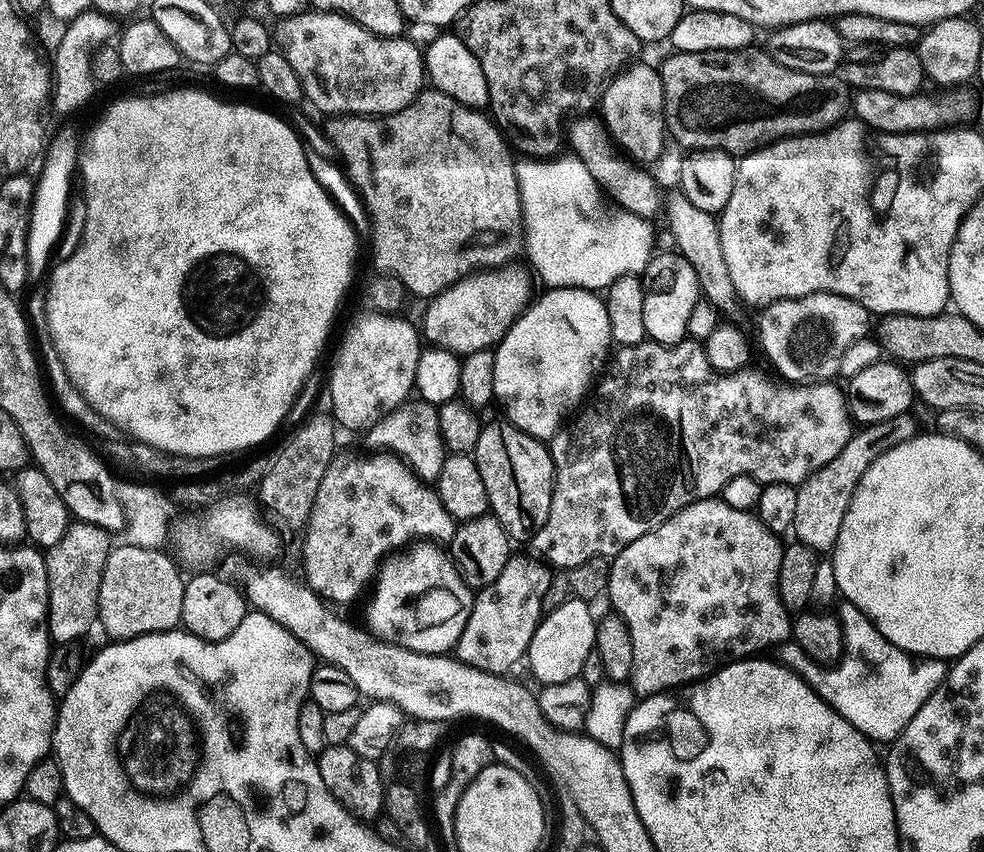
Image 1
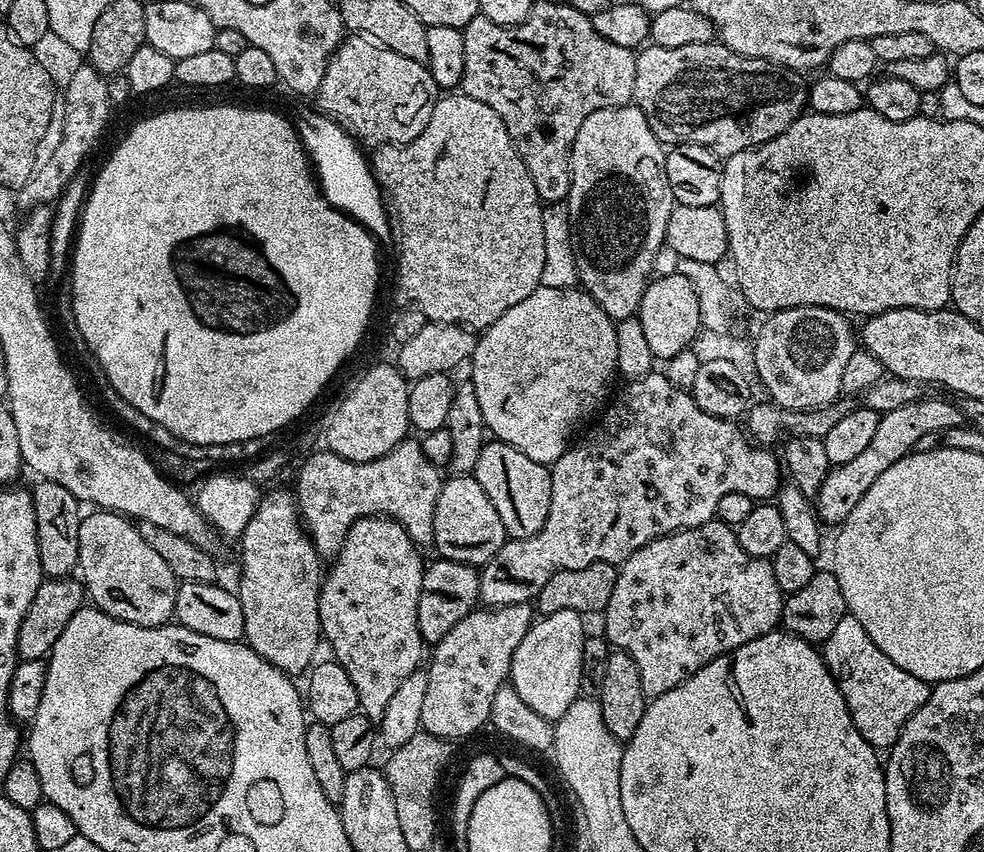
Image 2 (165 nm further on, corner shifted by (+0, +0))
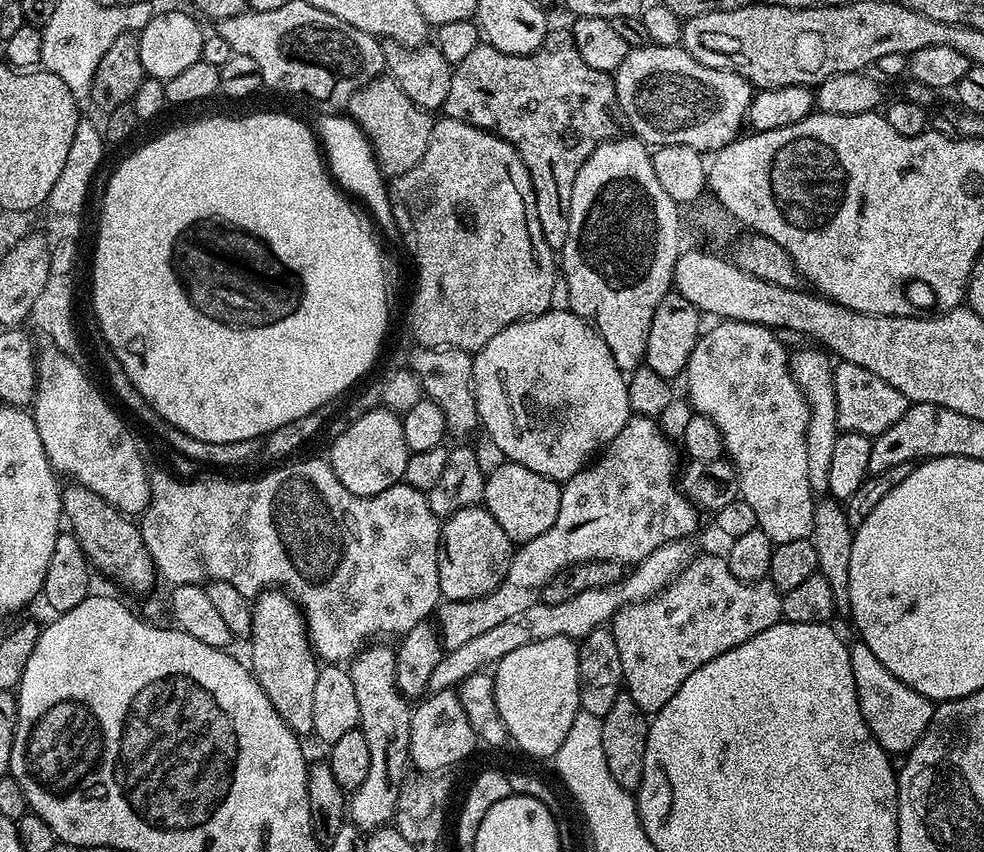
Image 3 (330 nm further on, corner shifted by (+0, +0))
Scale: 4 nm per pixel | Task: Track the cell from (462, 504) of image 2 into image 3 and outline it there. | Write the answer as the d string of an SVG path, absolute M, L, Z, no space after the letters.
M481 505L447 517L440 530L439 588L447 600L472 600L492 593L505 577L514 551L513 541L498 520Z

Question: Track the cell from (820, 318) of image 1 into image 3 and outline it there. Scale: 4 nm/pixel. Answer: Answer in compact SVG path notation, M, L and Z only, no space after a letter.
M819 347L800 348L790 356L792 377L802 390L810 409L810 422L807 424L806 462L809 465L809 481L830 480L831 455L839 436L837 426L838 406L834 398L834 364L827 351Z

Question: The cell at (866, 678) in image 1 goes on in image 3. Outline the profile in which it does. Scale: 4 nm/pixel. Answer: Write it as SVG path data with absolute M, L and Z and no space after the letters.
M862 642L853 643L848 649L850 654L850 670L854 670L854 686L858 694L858 706L862 710L862 718L874 738L889 754L907 754L923 737L932 721L933 701L927 700L918 690L910 690L906 682L894 678L878 658L874 658L874 650Z

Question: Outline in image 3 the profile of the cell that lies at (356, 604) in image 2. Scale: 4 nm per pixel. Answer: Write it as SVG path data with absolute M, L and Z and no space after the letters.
M376 646L365 647L350 661L354 695L358 698L358 728L363 732L366 746L370 750L370 771L366 773L362 786L358 786L358 790L351 793L346 804L351 823L361 830L375 830L393 823L399 790L410 772L408 747L413 705L409 697L403 696L396 685L395 651L391 647L372 647Z

